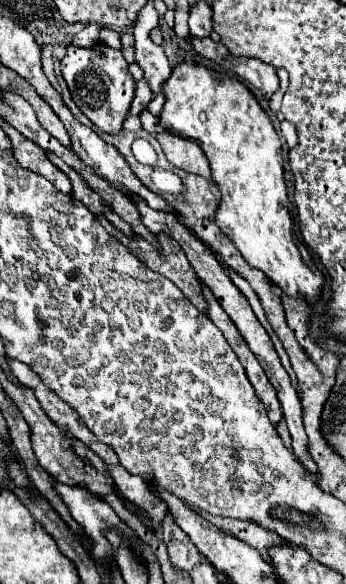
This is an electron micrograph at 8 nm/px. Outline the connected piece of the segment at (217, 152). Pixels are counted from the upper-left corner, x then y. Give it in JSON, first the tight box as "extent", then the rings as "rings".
{"extent":[160,62,324,304],"rings":[[[186,62],[172,70],[172,76],[164,82],[166,104],[160,112],[160,124],[164,130],[172,132],[180,138],[192,138],[202,146],[210,168],[212,180],[218,184],[222,192],[222,202],[216,212],[216,224],[220,230],[236,244],[242,258],[252,266],[266,274],[266,278],[276,284],[290,298],[306,298],[310,304],[318,302],[324,288],[324,274],[316,266],[308,266],[302,262],[302,256],[292,240],[292,216],[290,216],[290,200],[284,184],[284,158],[282,158],[282,142],[268,118],[268,114],[260,108],[250,90],[238,82],[236,78],[222,76],[204,66]]]}

